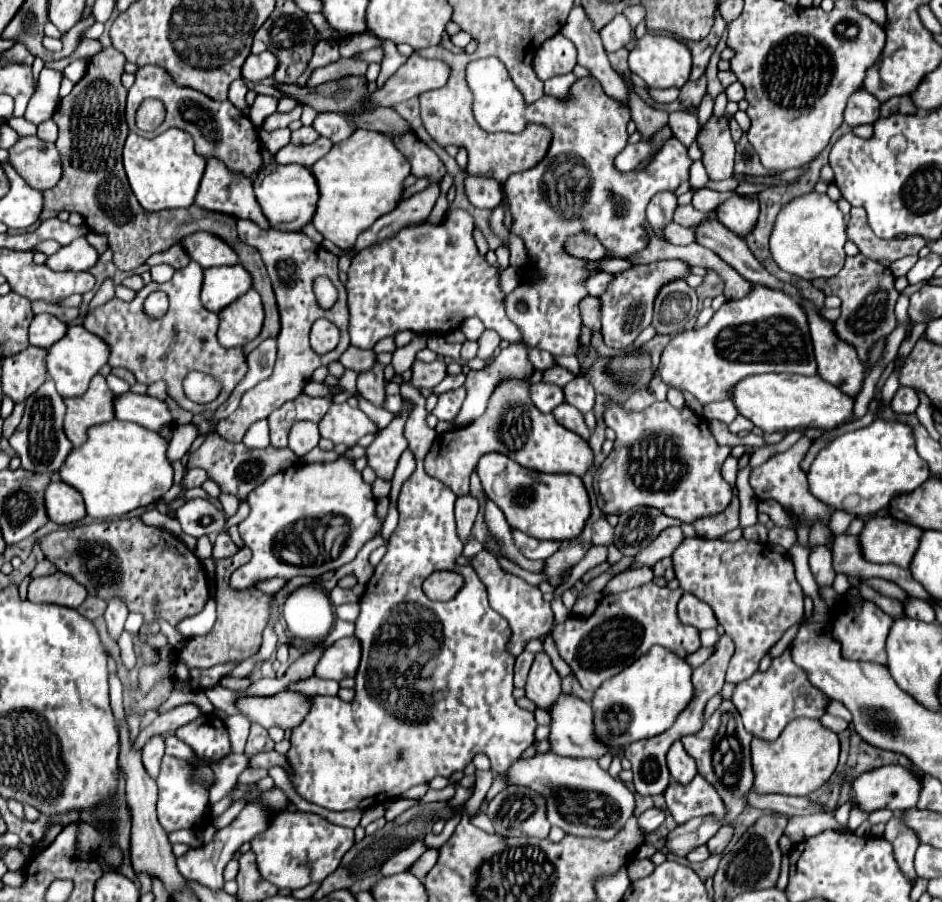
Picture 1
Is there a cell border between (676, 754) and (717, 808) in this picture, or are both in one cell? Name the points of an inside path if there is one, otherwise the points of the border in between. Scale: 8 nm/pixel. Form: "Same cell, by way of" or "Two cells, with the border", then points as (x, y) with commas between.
Two cells, with the border (671, 781), (679, 782), (681, 785), (688, 785), (696, 777), (697, 773)

